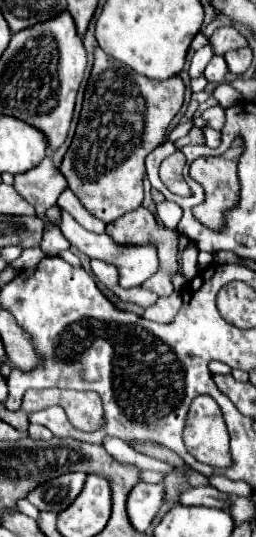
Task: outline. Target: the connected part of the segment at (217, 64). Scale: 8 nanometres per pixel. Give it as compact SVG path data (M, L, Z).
M214 56L214 58L208 62L208 66L206 66L206 70L204 70L204 76L206 76L206 80L208 80L208 82L220 84L220 82L224 80L226 72L228 72L226 60L224 60L222 56Z

